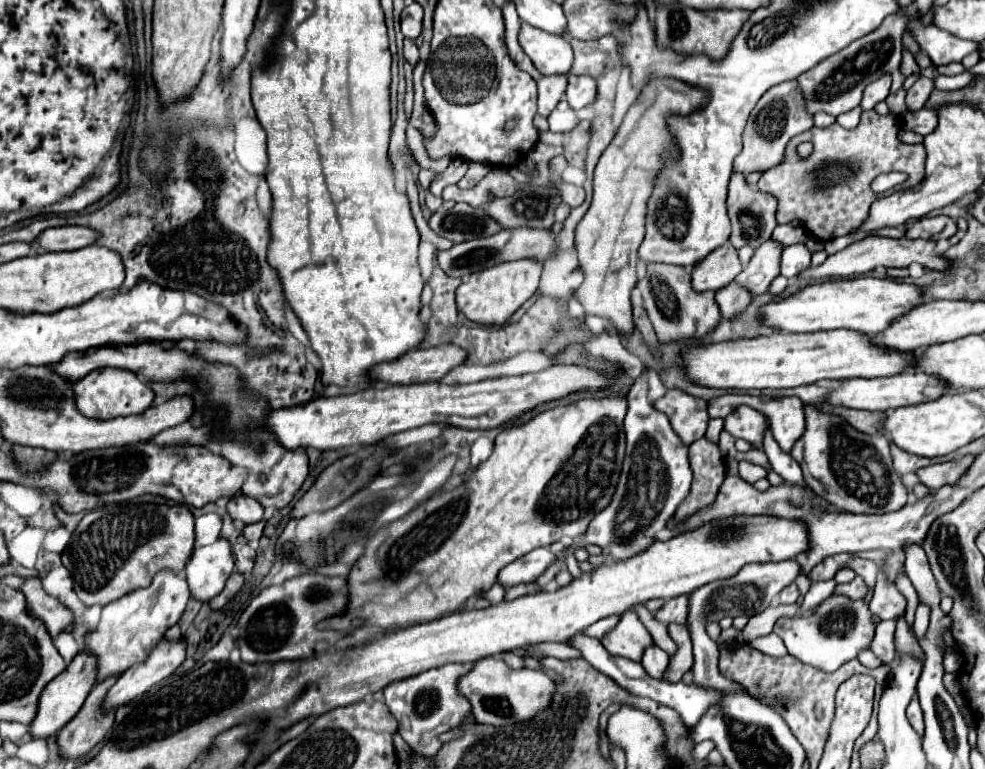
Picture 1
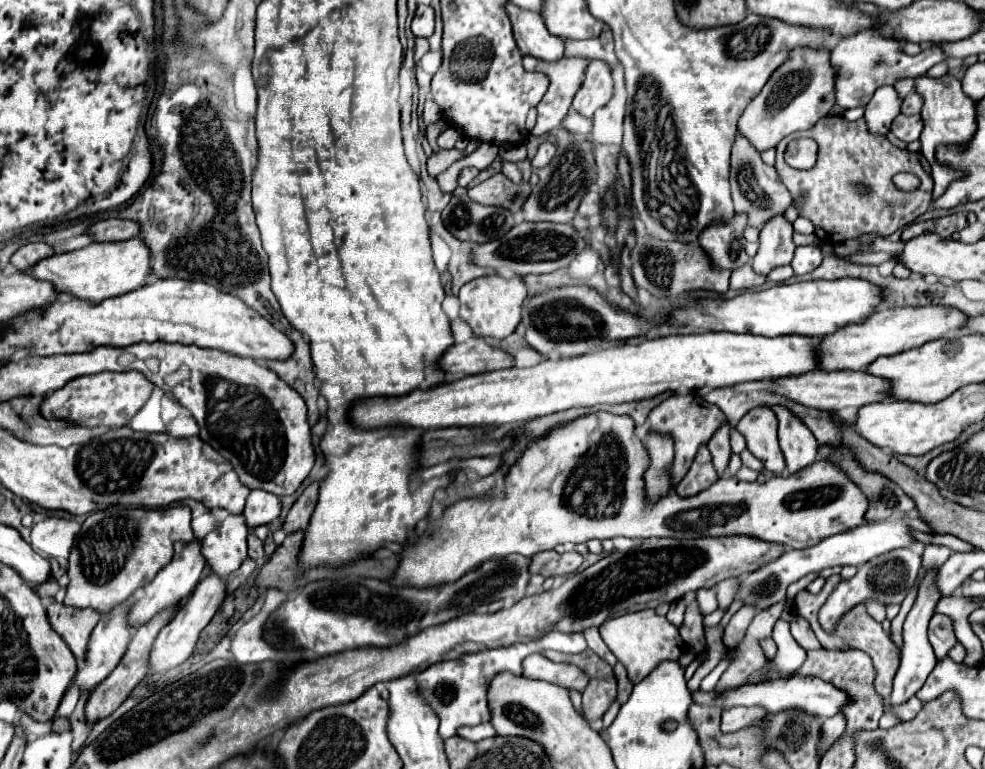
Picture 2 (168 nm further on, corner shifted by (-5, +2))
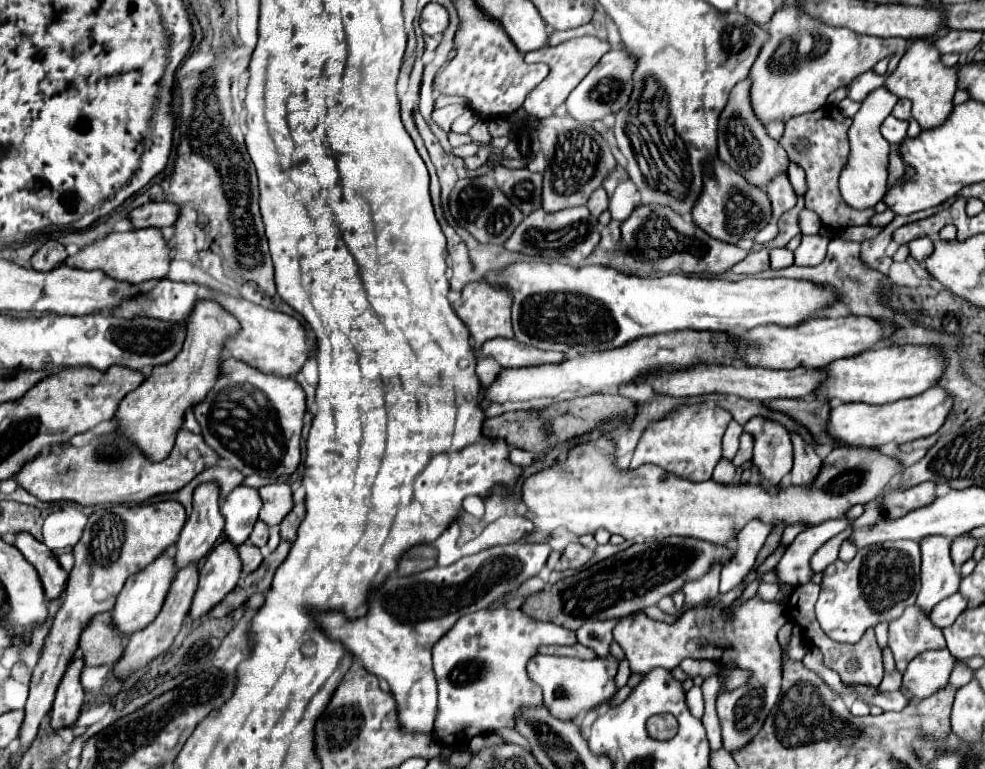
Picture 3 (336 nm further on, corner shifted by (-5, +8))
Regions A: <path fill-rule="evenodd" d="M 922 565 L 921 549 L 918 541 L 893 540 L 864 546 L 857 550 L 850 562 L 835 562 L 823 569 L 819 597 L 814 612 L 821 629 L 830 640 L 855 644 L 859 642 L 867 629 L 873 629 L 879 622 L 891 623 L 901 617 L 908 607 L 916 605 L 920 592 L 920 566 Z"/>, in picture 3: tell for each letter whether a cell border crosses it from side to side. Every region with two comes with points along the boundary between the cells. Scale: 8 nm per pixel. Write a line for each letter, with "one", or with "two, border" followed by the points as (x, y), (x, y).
A: one

